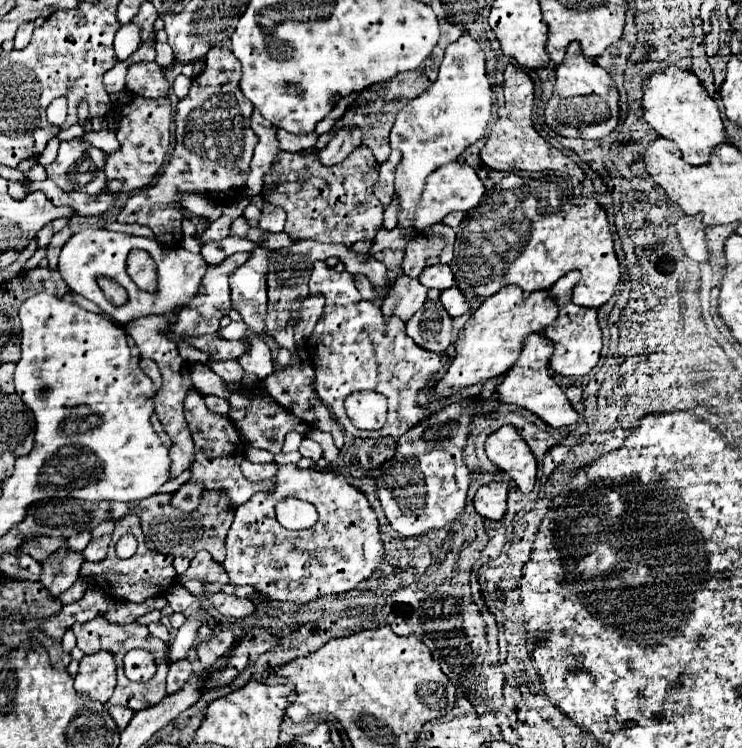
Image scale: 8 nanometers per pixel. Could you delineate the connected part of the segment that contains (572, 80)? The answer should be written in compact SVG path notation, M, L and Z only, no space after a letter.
M570 43L566 59L556 67L556 87L544 111L546 125L562 135L576 139L602 139L620 123L620 95L606 69L588 61L580 43Z

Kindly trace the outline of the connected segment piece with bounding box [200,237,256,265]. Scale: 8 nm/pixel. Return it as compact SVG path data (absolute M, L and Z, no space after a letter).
M226 237L226 239L222 239L222 241L208 241L208 243L204 243L200 255L206 259L208 265L218 265L218 263L224 261L226 257L230 257L232 253L252 251L254 247L256 247L256 243L252 243L250 239Z

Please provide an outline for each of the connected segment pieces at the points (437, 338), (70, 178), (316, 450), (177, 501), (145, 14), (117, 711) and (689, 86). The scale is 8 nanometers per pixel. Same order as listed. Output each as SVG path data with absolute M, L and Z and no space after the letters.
M426 301L422 311L416 311L412 315L412 319L406 323L406 333L424 349L428 351L446 351L448 345L452 343L452 317L448 315L448 311L444 309L444 305L440 301Z
M80 139L62 141L56 161L46 167L46 175L48 175L46 179L54 181L62 191L86 191L86 193L102 191L106 183L106 179L102 179L102 155L104 151L92 145L84 145Z
M304 437L304 439L302 439L298 451L302 453L302 457L310 457L314 463L322 459L322 447L320 447L316 441L312 441L310 437Z
M192 389L186 393L184 399L184 415L188 428L194 439L194 447L196 447L196 457L190 465L190 481L184 483L174 495L172 495L172 507L182 509L182 511L194 511L194 507L198 509L202 493L204 491L218 491L224 493L230 501L232 507L242 505L246 499L250 499L250 495L254 495L254 491L270 491L275 483L275 477L266 479L263 482L254 483L246 481L240 473L240 463L244 459L244 445L240 439L240 433L234 425L234 421L228 415L218 415L212 413L202 397L198 389Z
M144 1L144 3L140 5L138 15L132 19L132 23L140 27L142 43L156 45L156 31L154 31L154 21L156 21L156 19L158 19L156 7L154 7L150 1Z
M110 707L110 717L116 721L120 731L126 727L126 723L130 723L132 715L134 715L134 711L130 711L126 707Z
M670 65L646 79L642 89L644 119L658 135L674 141L690 165L708 163L712 149L720 143L726 143L726 129L716 99L708 95L702 81L692 71L682 71L680 67Z

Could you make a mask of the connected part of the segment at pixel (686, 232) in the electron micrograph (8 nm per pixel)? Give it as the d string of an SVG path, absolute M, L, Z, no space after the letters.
M684 215L676 223L676 229L678 229L678 239L688 257L692 257L698 263L710 261L710 251L708 251L708 243L706 243L706 231L702 225L702 217Z

